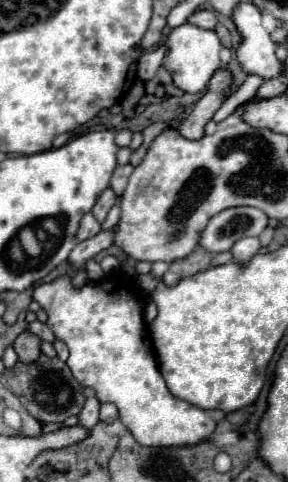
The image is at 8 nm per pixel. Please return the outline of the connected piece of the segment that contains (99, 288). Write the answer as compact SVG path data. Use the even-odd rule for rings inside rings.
M122 271L110 273L104 277L104 281L86 281L80 287L72 285L72 279L68 275L62 275L54 279L52 283L36 285L32 291L32 299L38 301L38 305L48 313L46 325L52 329L56 339L64 341L70 349L70 357L66 365L70 367L74 379L82 387L94 387L98 401L102 403L114 403L118 407L118 415L122 423L128 427L128 431L134 435L134 439L140 445L148 447L182 447L182 445L194 445L204 439L208 439L214 433L214 419L204 409L198 409L182 399L176 399L158 369L152 341L148 335L148 327L144 321L144 307L146 299L138 291L136 283L124 275Z

